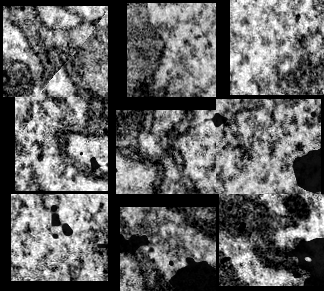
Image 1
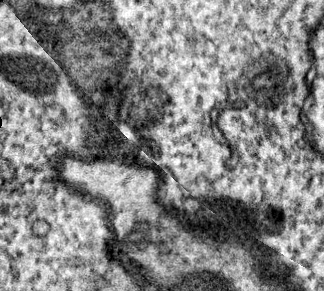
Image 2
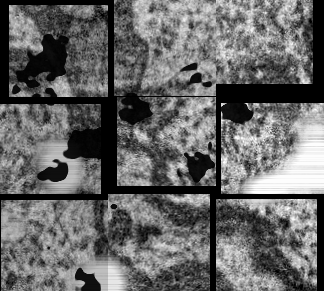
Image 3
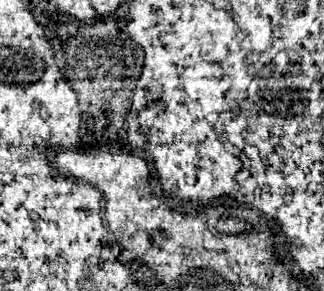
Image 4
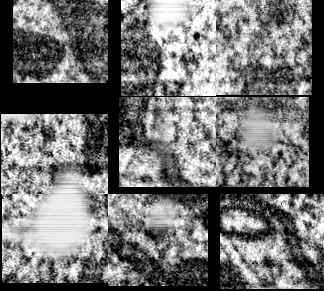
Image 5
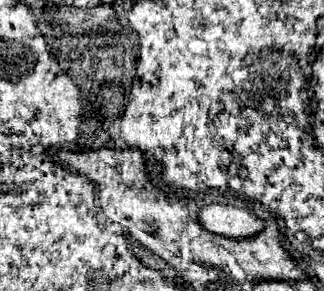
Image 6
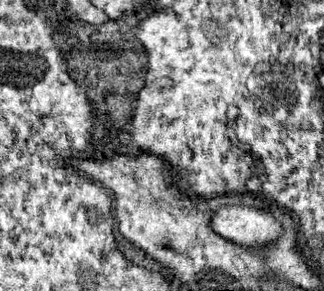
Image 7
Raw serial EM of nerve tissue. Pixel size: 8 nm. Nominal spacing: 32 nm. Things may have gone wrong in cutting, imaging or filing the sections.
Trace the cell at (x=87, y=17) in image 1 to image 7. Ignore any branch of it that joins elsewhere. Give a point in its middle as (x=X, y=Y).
(x=117, y=4)

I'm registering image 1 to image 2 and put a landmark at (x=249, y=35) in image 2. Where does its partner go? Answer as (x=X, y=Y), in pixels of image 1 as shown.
(x=280, y=30)

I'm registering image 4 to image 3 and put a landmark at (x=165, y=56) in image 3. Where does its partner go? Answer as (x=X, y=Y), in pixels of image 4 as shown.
(x=162, y=57)

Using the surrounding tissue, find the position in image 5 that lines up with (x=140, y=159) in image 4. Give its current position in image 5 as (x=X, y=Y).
(x=151, y=151)

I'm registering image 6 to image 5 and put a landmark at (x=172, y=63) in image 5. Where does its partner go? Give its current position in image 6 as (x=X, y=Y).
(x=150, y=54)

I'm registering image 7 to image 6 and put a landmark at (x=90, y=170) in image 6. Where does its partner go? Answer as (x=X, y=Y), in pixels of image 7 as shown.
(x=104, y=177)

